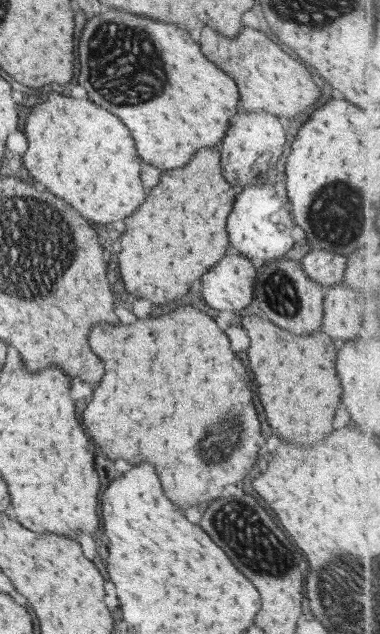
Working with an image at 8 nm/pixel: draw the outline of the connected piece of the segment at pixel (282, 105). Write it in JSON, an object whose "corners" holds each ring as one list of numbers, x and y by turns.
{"corners":[[203,27,199,45,201,53,237,83,239,99,249,113,265,111,282,121,297,119,319,99,319,89,313,85,311,73,259,31,243,27,235,39,223,39,213,29]]}

